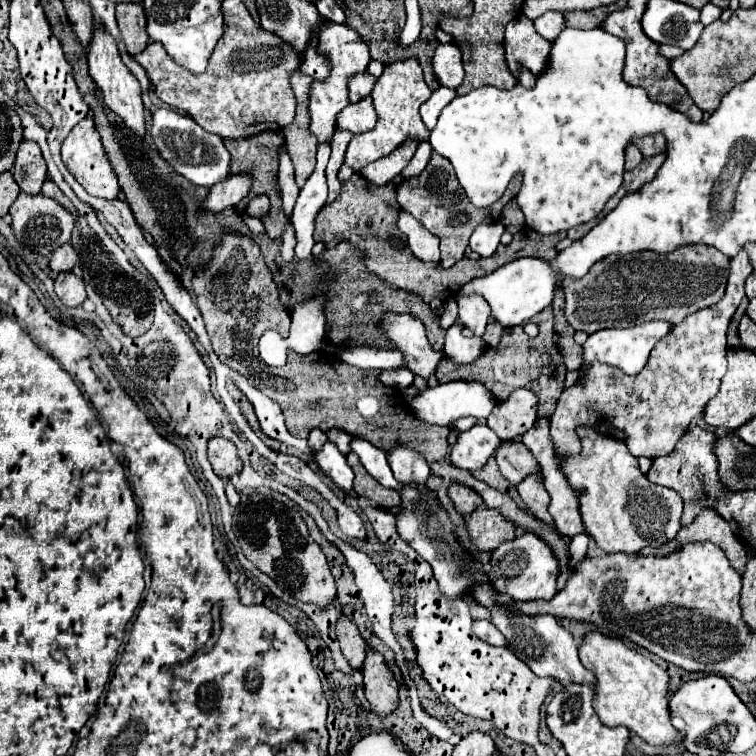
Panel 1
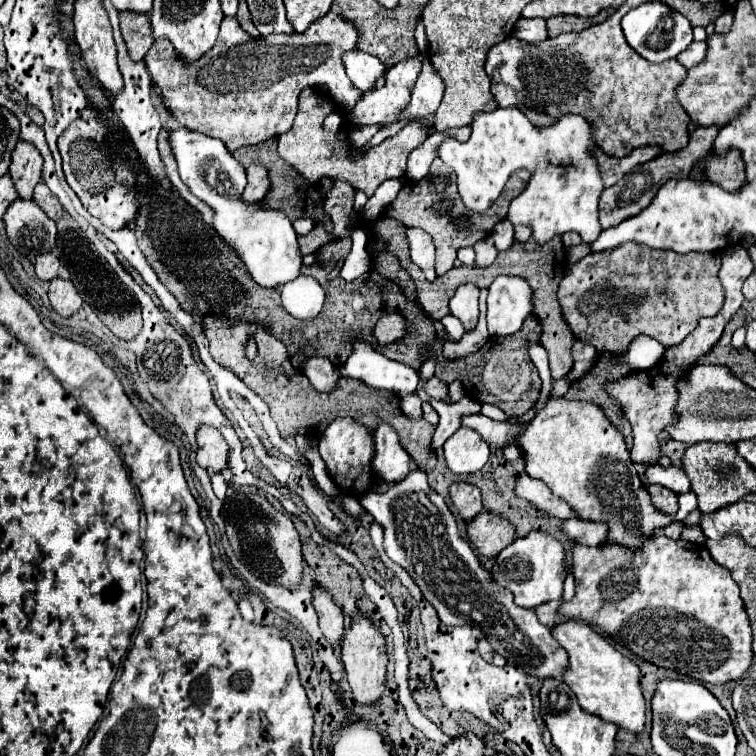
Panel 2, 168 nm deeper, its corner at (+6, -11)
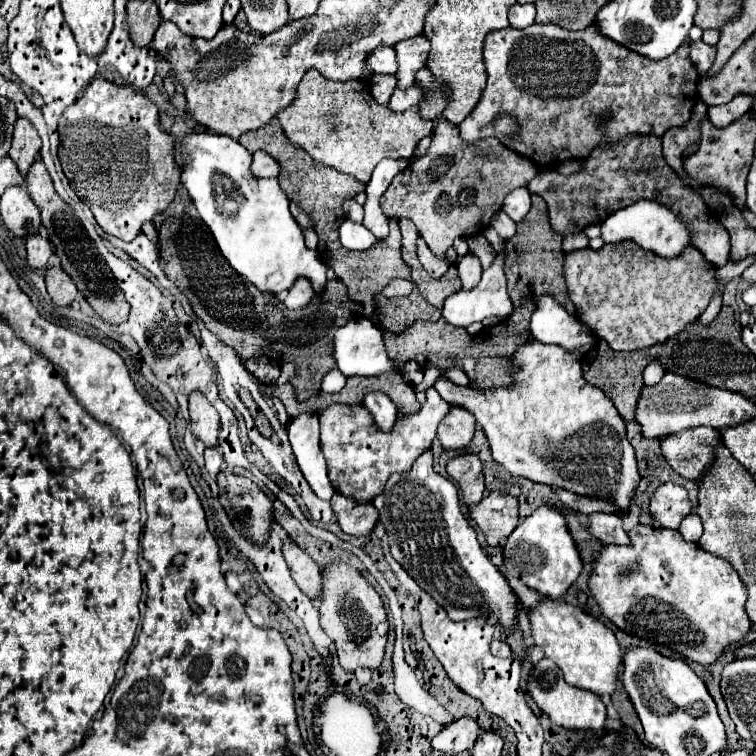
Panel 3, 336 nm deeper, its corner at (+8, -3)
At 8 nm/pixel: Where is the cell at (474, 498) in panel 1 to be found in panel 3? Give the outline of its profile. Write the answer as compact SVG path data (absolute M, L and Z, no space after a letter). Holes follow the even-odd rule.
M460 454L450 458L446 464L446 472L450 478L460 486L462 498L468 506L478 504L484 498L484 474L482 474L482 462L476 454Z

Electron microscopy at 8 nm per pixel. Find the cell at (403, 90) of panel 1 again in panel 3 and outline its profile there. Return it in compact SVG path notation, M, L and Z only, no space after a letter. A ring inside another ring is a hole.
M416 36L396 44L394 48L398 54L398 72L396 72L398 86L408 88L414 84L414 76L420 70L420 66L426 64L430 52L430 40L424 36Z

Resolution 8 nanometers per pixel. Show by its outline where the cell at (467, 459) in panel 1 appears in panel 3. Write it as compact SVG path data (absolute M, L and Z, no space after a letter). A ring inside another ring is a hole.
M452 406L448 414L440 420L438 440L442 442L444 450L462 450L472 440L474 430L476 430L474 416L462 406Z

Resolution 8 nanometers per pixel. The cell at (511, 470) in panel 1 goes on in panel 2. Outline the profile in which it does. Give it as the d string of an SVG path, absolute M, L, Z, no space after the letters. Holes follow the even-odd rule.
M524 470L518 472L518 476L516 476L514 492L516 492L518 498L538 506L548 516L574 518L574 512L570 512L570 506L566 502L562 502L562 498L556 498L542 480L536 480L536 478L528 476Z

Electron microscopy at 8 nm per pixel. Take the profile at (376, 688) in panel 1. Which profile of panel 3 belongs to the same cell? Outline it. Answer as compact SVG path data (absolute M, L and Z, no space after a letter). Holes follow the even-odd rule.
M330 562L322 568L322 598L316 602L322 630L334 640L340 664L344 670L354 672L356 668L376 670L382 664L388 618L380 594L374 586L350 564Z

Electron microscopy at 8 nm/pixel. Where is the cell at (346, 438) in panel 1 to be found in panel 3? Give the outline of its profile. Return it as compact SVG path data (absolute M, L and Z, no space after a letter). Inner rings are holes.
M429 388L425 391L426 404L412 416L398 416L392 432L382 432L372 414L364 406L330 404L324 408L320 418L320 448L328 462L328 478L338 494L344 494L356 504L368 504L378 494L384 492L384 484L394 472L408 472L414 460L432 448L436 438L436 428L440 420L448 414L450 404L440 398L440 394Z

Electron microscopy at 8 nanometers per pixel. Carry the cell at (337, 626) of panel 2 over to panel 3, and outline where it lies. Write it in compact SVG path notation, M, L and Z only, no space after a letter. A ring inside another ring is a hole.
M290 538L282 540L282 554L284 554L284 560L292 572L292 578L300 586L300 590L308 598L318 600L320 598L320 568L318 568L318 564Z

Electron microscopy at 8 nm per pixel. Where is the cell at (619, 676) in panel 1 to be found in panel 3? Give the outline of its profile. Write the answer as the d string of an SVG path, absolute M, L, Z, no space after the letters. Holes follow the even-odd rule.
M542 598L538 604L534 604L528 612L528 618L534 644L544 650L546 658L558 664L568 684L586 688L590 692L596 692L598 696L614 694L622 648L612 630L608 630L600 620L586 614L580 606L552 598Z

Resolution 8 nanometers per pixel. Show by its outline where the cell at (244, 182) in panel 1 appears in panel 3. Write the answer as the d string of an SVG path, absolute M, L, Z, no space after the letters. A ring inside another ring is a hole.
M258 150L254 152L254 162L252 162L252 172L258 178L270 178L270 176L278 176L280 174L280 164L266 152Z

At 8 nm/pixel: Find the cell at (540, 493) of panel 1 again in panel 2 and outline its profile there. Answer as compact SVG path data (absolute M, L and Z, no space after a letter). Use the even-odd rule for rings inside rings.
M664 534L654 536L654 540L650 540L650 544L646 544L646 548L642 552L622 552L622 548L610 548L610 546L598 546L598 548L588 548L588 546L580 546L574 544L572 546L572 574L576 578L576 594L572 600L562 602L558 606L558 614L564 620L582 620L590 626L596 626L600 632L608 634L616 644L628 648L632 654L644 658L646 662L652 662L660 668L670 668L676 670L682 676L690 676L696 682L710 682L710 684L728 684L728 682L738 682L742 680L742 676L746 674L746 670L752 664L752 632L750 632L750 622L744 610L744 602L740 598L740 590L738 584L732 580L730 572L726 572L726 568L722 568L720 564L716 564L710 556L710 552L704 546L688 546L690 542L686 540L672 540Z

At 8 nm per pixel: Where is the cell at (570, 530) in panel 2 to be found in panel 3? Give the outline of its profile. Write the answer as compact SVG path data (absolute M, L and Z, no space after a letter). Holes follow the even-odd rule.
M590 514L588 516L590 534L596 536L602 544L630 544L630 538L622 526L622 518L616 514Z

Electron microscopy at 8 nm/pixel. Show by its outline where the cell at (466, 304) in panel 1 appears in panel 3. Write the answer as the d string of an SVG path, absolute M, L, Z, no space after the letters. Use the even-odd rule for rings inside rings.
M474 254L460 256L456 260L456 268L458 268L458 274L460 274L460 280L462 280L462 288L464 290L470 290L470 288L474 288L480 282L482 266L480 266L480 260Z

